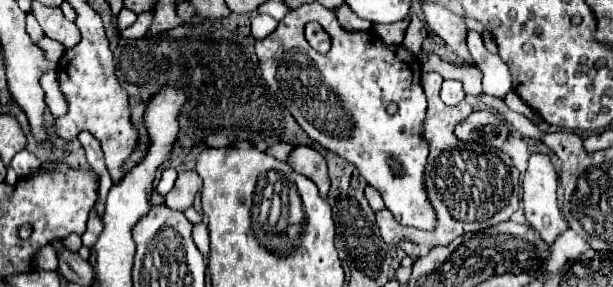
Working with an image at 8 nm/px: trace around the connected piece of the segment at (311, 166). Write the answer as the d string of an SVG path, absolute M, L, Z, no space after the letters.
M296 146L288 158L290 166L308 176L312 182L316 182L322 198L328 198L328 190L330 190L330 178L328 178L328 166L324 156L308 146Z

